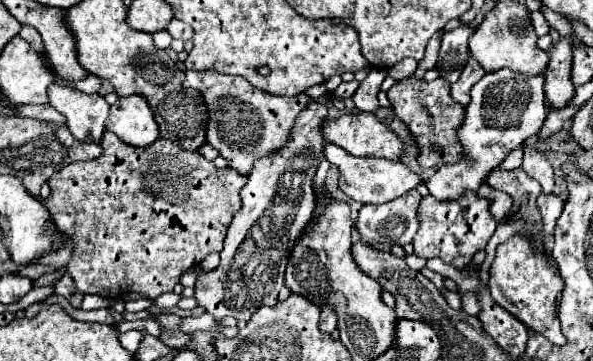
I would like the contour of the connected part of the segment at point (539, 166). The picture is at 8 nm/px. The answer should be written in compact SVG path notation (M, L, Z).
M524 147L522 169L528 173L528 177L536 179L542 185L542 193L552 193L552 187L554 187L552 165L548 163L542 151L536 151L534 147Z

